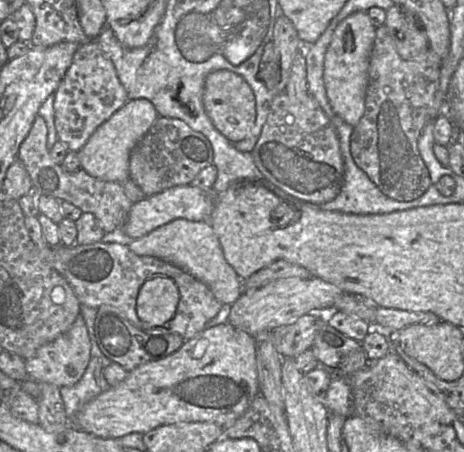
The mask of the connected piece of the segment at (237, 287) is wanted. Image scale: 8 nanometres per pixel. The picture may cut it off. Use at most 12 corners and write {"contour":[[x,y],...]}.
{"contour":[[176,219],[132,241],[232,305],[243,281],[209,221]]}

